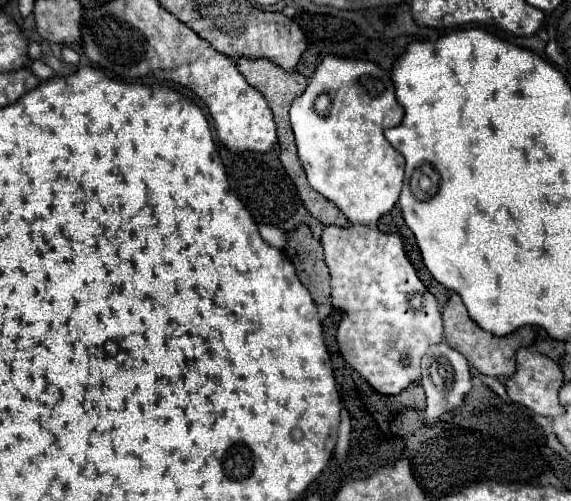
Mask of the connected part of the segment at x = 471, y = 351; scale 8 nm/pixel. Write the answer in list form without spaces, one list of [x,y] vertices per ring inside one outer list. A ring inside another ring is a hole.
[[[451,294],[451,298],[447,300],[445,308],[443,308],[443,326],[445,326],[445,342],[459,350],[469,362],[471,366],[481,372],[481,374],[487,374],[487,376],[495,376],[495,378],[507,378],[515,372],[515,352],[519,348],[527,348],[533,344],[533,336],[535,336],[535,330],[533,326],[523,326],[507,336],[493,336],[491,332],[479,328],[467,314],[467,308],[465,304],[461,302],[459,294]]]

